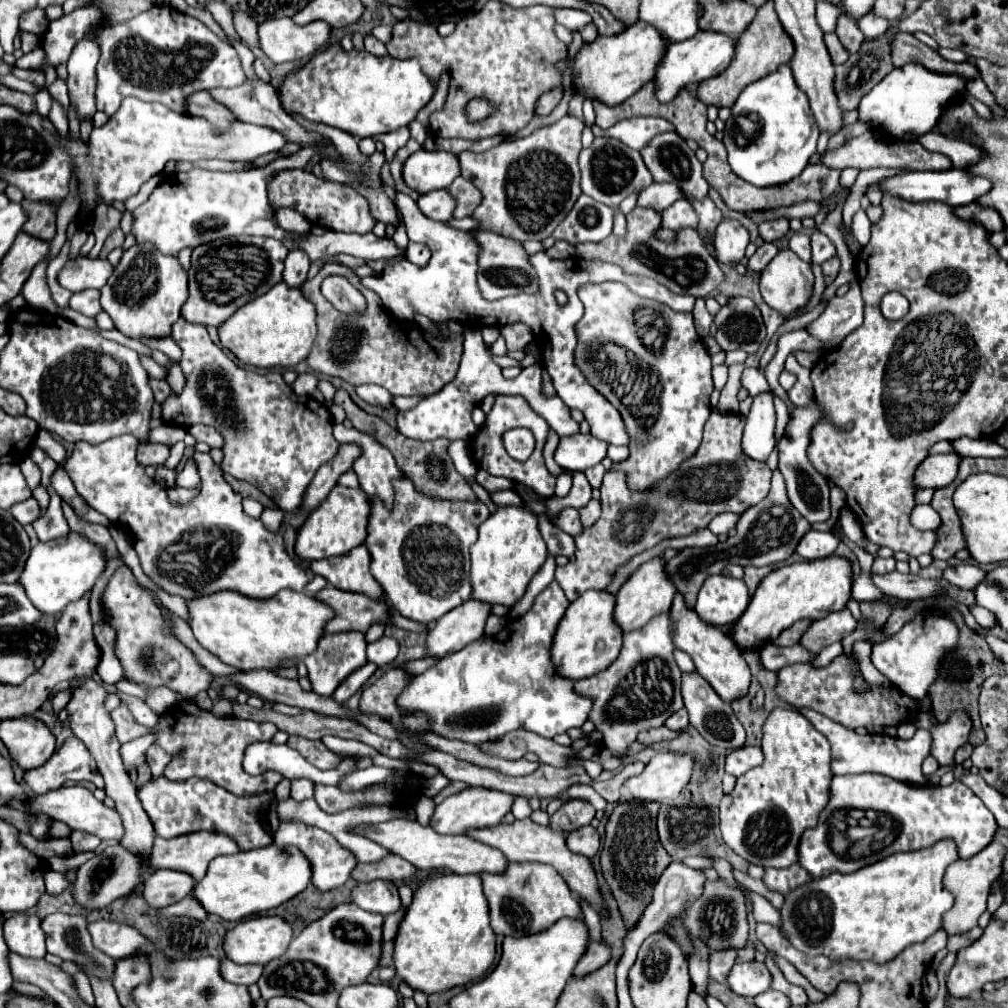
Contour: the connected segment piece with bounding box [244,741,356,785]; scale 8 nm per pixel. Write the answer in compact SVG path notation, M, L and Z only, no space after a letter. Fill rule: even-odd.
M270 741L254 743L244 753L244 771L250 775L260 775L264 771L276 771L286 779L310 779L312 783L324 785L338 785L342 775L354 771L356 761L354 757L346 757L338 769L320 771L310 765L302 755L288 745L276 745Z

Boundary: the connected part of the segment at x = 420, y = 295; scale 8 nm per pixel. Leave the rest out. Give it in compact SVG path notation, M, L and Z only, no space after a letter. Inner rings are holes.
M398 193L396 205L404 215L406 231L410 241L426 243L432 249L432 259L426 267L412 265L408 259L388 263L382 269L382 279L376 277L362 277L360 283L378 293L386 309L390 309L398 319L412 321L414 313L426 315L434 323L444 321L458 321L466 327L502 327L508 323L526 323L534 339L538 341L538 347L542 349L544 357L544 369L554 381L554 389L562 401L570 409L580 409L590 423L590 433L602 441L608 441L612 445L630 445L630 437L626 433L624 421L620 413L606 401L596 389L588 385L588 381L582 377L580 369L574 365L574 352L577 345L575 325L584 313L584 307L577 296L576 285L584 283L604 283L604 281L620 281L628 285L634 293L640 297L650 297L658 303L664 303L672 307L674 311L692 311L694 297L690 295L676 295L670 293L662 283L646 277L626 274L619 266L602 261L586 261L582 257L570 257L564 261L550 259L546 253L530 255L530 261L540 277L540 291L536 295L514 295L498 301L486 301L476 285L476 269L478 269L478 243L464 231L454 229L446 223L428 219L412 201L408 195ZM554 291L564 291L568 295L566 305L558 305L554 299Z

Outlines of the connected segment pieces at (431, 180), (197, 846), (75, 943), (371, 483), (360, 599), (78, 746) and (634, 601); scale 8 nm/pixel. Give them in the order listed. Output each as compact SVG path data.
M416 151L404 163L404 181L410 189L422 193L434 189L446 189L458 175L458 155L450 151Z
M196 831L196 833L186 833L174 839L162 839L156 837L154 839L154 847L152 847L152 865L154 869L174 869L174 871L184 871L190 873L196 881L200 881L206 875L208 863L218 857L218 855L232 855L238 853L238 845L236 841L226 835L226 833L210 833L210 831Z
M52 913L46 919L50 919L50 935L46 937L46 951L60 957L62 961L72 961L80 967L82 973L88 977L96 977L100 981L112 981L114 979L114 965L116 961L94 947L90 933L88 933L88 921L80 915L66 915L66 913Z
M334 427L334 439L338 443L358 441L362 445L362 457L354 463L354 471L358 475L362 491L370 501L380 499L388 509L394 505L394 487L392 481L400 479L402 473L390 455L390 451L382 449L374 437L366 437L366 433L358 433L348 427Z
M332 585L318 591L314 599L326 603L334 609L334 617L326 623L326 633L338 631L362 631L366 633L374 621L388 623L388 603L386 597L372 601L360 593L338 591Z
M68 737L42 767L26 771L24 781L36 793L48 793L68 781L92 781L97 788L104 790L104 780L96 769L96 761L78 737Z
M652 557L650 561L642 563L628 579L626 583L620 587L620 591L616 593L616 609L614 609L614 617L618 621L618 625L622 627L624 633L640 629L642 625L646 625L656 613L666 613L672 605L676 587L674 583L670 583L666 571L664 571L664 559L662 557Z

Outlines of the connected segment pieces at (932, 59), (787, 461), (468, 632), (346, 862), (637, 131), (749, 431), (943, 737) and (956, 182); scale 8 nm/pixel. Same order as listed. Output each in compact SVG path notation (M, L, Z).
M896 33L888 41L890 55L892 55L892 65L902 67L906 63L920 63L930 71L942 71L942 73L956 73L962 77L978 77L978 69L974 69L972 63L952 63L942 59L934 49L926 47L920 43L914 35L910 33Z
M814 401L808 407L792 407L790 413L790 421L784 429L784 435L778 439L778 469L784 475L786 481L786 489L788 489L788 497L790 503L810 521L810 523L818 523L818 521L828 521L830 519L830 505L828 505L828 497L830 497L830 487L828 487L828 479L818 473L814 469L814 465L810 463L806 449L810 445L810 433L814 429L814 425L818 421L824 419L824 411L818 407L818 403Z
M474 599L446 613L446 617L436 621L428 629L426 637L428 657L442 659L454 651L460 651L470 641L482 637L488 615L490 615L490 605L482 605Z
M286 821L286 823L282 823L280 829L274 835L274 841L278 845L282 845L282 847L296 845L310 859L310 863L312 863L312 883L320 891L328 891L328 889L344 885L350 879L350 873L352 873L352 869L358 863L356 855L350 849L342 847L330 833L326 833L326 831L318 829L318 827L312 827L312 825L304 825L300 821Z
M630 117L624 121L618 121L616 125L612 125L610 129L600 129L596 125L592 125L594 135L610 135L622 143L626 143L628 147L640 151L642 145L646 141L650 141L650 137L656 137L660 131L674 131L674 127L660 117Z
M760 393L758 397L754 397L752 409L746 417L742 437L744 455L754 461L766 461L772 449L776 447L774 427L776 427L776 411L772 403L772 393Z
M958 709L952 711L950 717L944 723L931 723L925 712L920 712L915 718L917 729L926 729L932 735L932 749L930 755L938 761L940 767L954 763L954 753L960 745L968 741L972 728L972 719L968 711Z
M946 169L946 171L906 171L902 175L896 175L892 179L886 179L882 183L878 183L882 187L882 191L890 191L902 199L908 201L942 201L948 203L952 207L958 205L968 205L976 199L980 199L982 195L986 195L992 187L992 183L984 177L978 175L970 175L966 169Z

